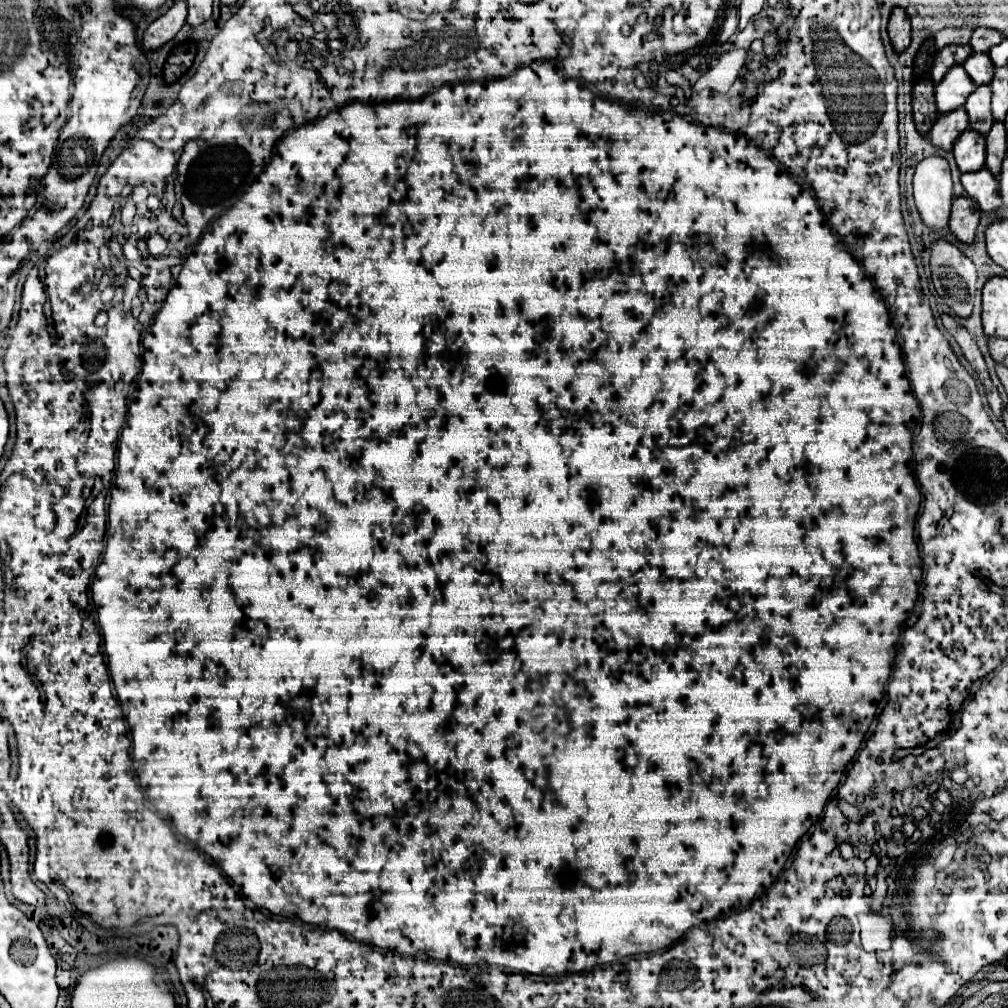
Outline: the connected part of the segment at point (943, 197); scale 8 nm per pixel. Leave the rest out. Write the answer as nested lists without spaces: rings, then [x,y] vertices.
[[[924,158],[914,172],[914,200],[924,224],[934,230],[948,228],[952,198],[952,178],[946,158]]]

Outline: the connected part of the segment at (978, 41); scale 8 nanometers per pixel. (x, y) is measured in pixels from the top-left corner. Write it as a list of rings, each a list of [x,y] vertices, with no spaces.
[[[980,26],[974,30],[972,34],[972,48],[974,52],[988,52],[992,46],[1000,44],[1004,40],[1004,36],[998,32],[998,30],[992,30],[992,28],[986,28],[986,26]]]

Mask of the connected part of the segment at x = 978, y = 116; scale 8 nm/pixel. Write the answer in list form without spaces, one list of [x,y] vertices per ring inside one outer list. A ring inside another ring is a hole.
[[[978,86],[966,100],[966,110],[970,116],[968,128],[980,134],[986,134],[994,124],[994,118],[990,112],[990,96],[992,96],[990,86]]]

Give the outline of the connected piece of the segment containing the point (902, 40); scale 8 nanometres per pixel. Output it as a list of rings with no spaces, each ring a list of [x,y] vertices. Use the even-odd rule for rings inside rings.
[[[894,8],[888,22],[888,34],[896,52],[904,52],[910,44],[910,20],[902,8]]]

